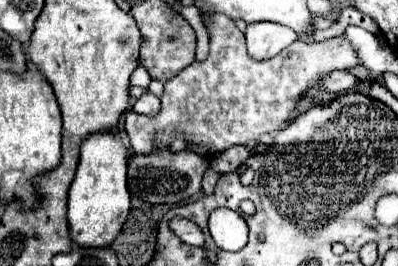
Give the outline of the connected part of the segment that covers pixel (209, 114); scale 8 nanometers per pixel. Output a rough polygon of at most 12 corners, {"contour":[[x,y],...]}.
{"contour":[[228,16],[210,54],[126,114],[136,154],[212,158],[288,124],[320,76],[360,64],[346,36],[256,62]]}

